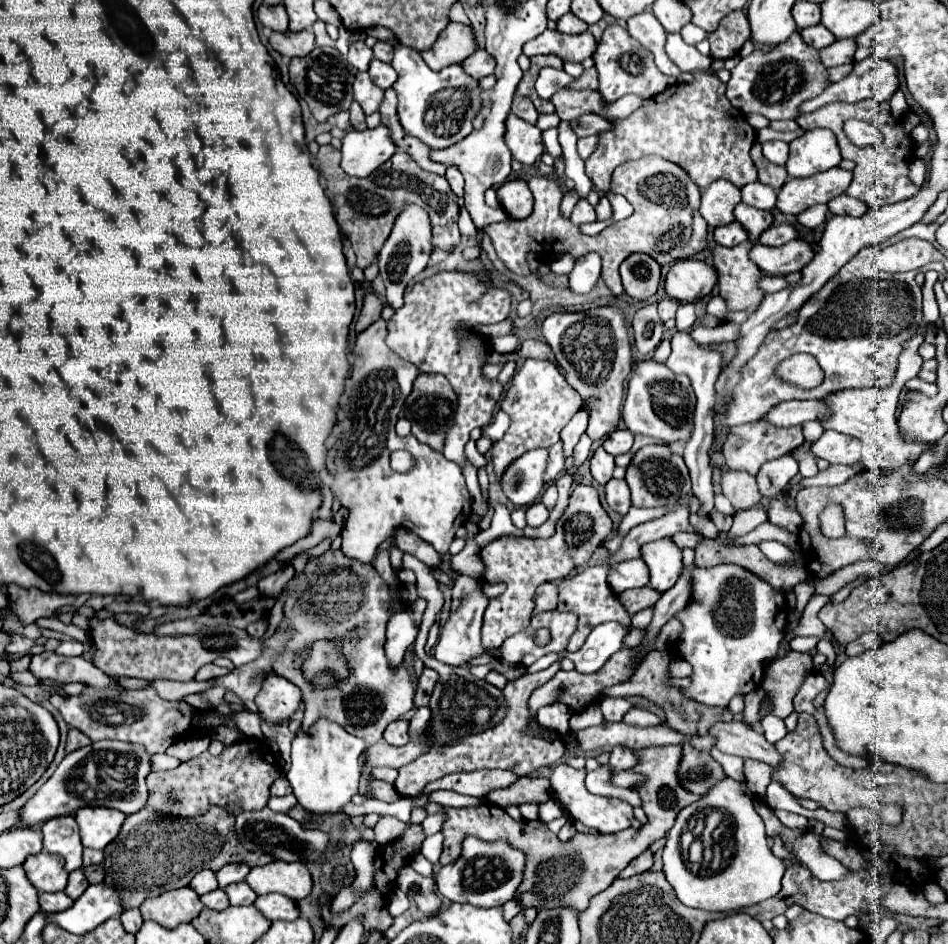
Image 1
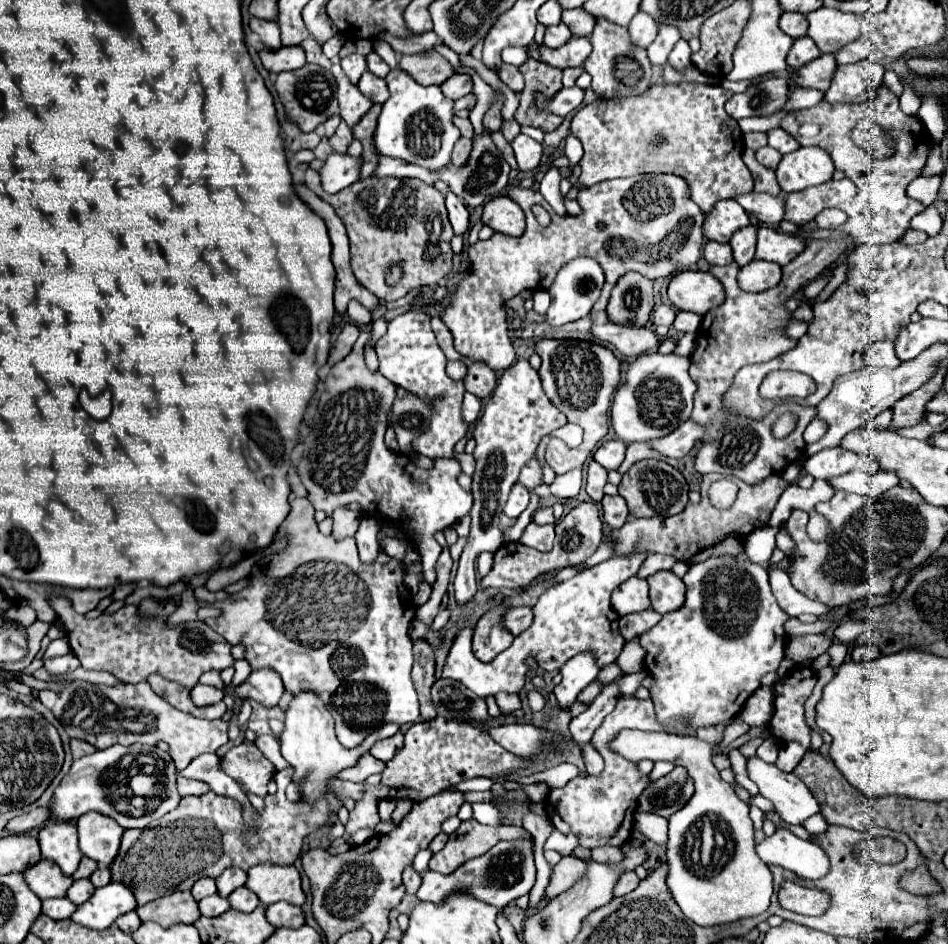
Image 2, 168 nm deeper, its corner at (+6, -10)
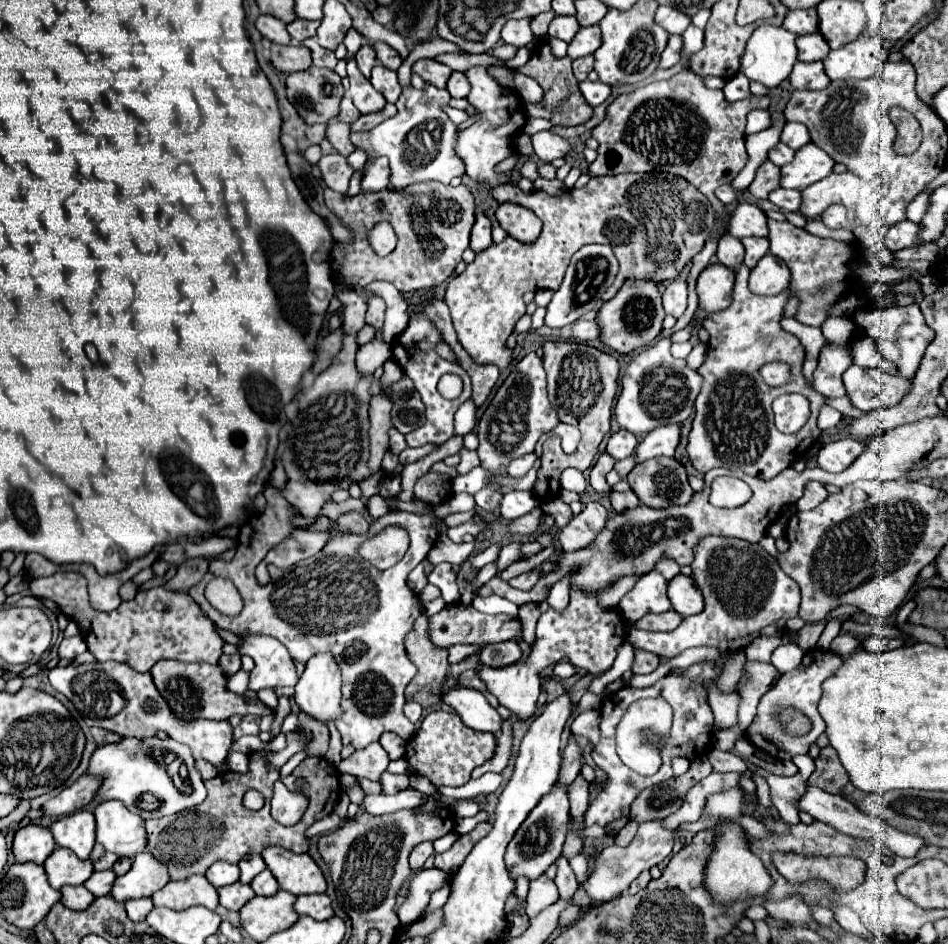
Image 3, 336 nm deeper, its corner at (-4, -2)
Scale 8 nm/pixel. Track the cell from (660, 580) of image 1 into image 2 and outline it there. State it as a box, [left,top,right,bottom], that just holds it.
[648,571,686,615]

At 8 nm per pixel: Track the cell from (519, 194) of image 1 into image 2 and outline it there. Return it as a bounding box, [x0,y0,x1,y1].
[482,197,524,237]

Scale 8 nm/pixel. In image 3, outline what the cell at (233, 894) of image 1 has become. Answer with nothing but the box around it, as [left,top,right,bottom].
[250,869,280,897]

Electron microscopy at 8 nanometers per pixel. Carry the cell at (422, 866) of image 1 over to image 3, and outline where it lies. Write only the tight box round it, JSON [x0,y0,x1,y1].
[434,831,458,853]

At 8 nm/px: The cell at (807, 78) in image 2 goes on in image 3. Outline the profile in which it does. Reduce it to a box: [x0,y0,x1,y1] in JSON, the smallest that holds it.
[790,61,830,89]

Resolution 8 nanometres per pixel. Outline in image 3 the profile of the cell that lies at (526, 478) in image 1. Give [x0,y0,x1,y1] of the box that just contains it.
[500,491,540,519]

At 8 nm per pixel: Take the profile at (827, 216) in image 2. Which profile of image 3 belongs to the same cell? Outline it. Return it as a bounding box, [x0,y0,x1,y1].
[822,205,848,229]

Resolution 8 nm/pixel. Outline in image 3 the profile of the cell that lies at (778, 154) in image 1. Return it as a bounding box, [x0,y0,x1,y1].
[768,143,794,167]

